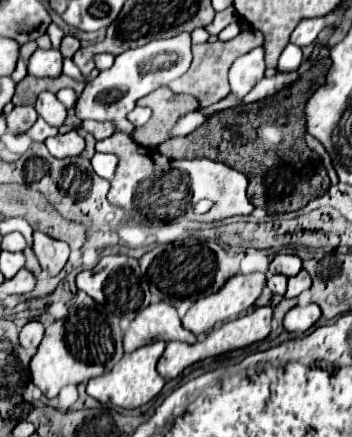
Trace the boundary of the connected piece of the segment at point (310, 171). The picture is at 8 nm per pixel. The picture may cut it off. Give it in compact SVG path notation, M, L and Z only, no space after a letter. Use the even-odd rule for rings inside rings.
M322 58L290 88L260 102L212 114L198 132L180 138L180 158L212 158L228 166L236 166L240 158L240 172L248 178L248 198L254 206L270 214L300 210L330 186L324 166L304 142L304 104L324 80L328 66L330 60Z

